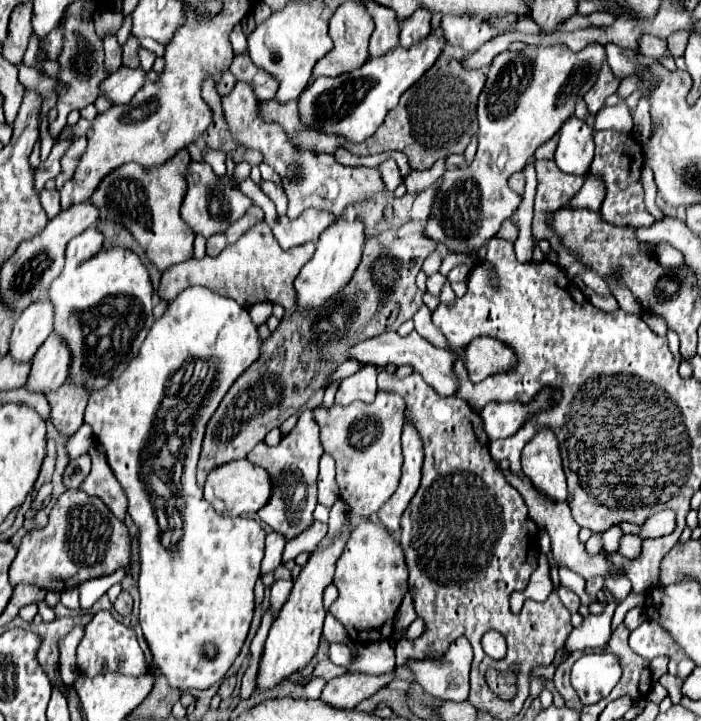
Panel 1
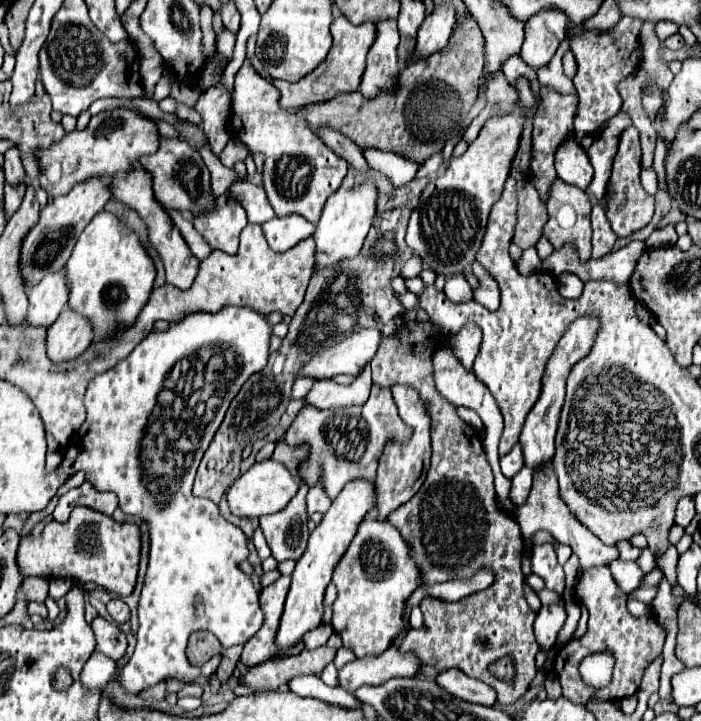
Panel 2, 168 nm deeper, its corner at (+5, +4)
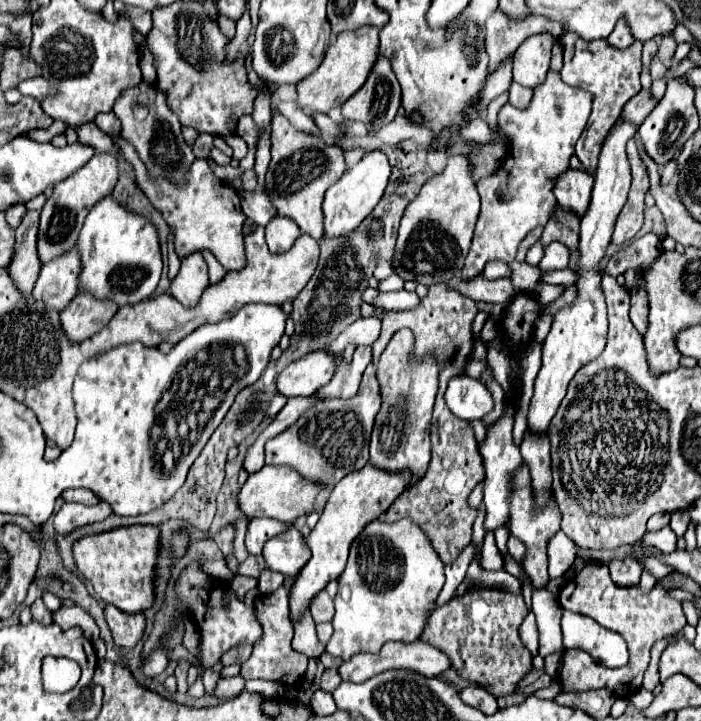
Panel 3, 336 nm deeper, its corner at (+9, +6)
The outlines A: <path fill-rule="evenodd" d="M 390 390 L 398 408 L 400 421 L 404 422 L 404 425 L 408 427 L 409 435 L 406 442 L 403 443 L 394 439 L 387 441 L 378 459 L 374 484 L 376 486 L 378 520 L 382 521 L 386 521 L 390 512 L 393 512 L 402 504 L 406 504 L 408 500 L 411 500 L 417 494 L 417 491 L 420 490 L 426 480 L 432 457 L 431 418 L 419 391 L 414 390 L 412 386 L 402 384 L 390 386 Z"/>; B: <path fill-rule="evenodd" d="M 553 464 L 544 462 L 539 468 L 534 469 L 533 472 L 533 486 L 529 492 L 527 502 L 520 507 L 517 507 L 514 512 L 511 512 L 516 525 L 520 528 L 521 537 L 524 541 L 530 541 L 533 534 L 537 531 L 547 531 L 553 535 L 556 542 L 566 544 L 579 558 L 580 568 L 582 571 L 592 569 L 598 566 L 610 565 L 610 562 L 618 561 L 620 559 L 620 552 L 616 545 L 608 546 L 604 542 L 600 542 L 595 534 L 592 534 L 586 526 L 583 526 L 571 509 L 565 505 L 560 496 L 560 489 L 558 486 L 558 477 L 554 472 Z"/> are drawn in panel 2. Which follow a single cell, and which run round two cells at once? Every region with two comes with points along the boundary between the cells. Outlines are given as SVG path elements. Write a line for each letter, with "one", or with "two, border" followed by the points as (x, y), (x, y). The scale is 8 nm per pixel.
A: one
B: one

